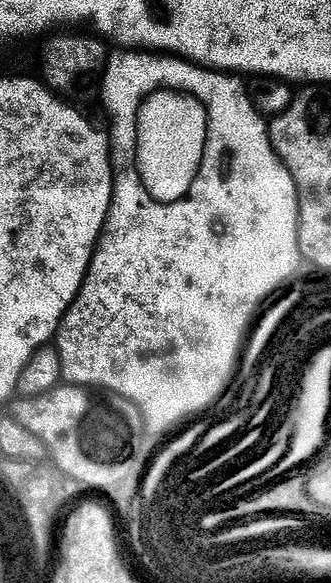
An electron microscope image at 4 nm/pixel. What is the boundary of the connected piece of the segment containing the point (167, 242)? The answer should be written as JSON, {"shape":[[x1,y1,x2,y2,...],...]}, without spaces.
{"shape":[[113,51,109,57,109,62,105,65,105,78,101,81,101,97,105,100,105,109,109,112,109,117,113,120,111,128,111,144,113,146,113,202,109,208,109,214,105,220,105,229,101,233,101,238,97,240,97,249,93,252,93,261,89,265,89,270,85,276,85,282,81,285,81,290,76,299,71,303,71,307,65,313,65,318,61,320,61,328,57,330,55,338,55,348,61,357,61,375,72,378,73,382,90,382,93,385,113,386,113,389,121,390,128,397,134,397,138,404,145,408,147,415,150,416,150,426,158,429,164,427,169,429,173,421,181,421,185,413,193,413,193,409,201,409,201,405,209,405,217,393,221,393,221,385,225,385,225,377,229,377,229,369,233,369,233,353,237,353,237,341,241,341,241,329,245,329,245,321,249,321,249,313,253,313,253,305,273,289,273,285,285,287,285,277,293,273,293,265,297,265,297,237,301,233,293,233,293,185,289,185,289,177,285,177,287,169,281,169,281,160,277,158,277,153,273,149,273,144,269,138,269,127,263,114,253,106,253,94,244,85,240,76,228,71,218,71,216,69,206,69,199,65,194,65,192,61,184,60,176,55,158,55,153,51]]}

